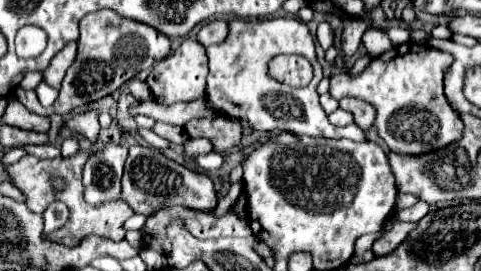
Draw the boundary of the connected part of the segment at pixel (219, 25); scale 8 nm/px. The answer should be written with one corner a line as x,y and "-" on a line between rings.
211,20
207,22
199,32
197,32
197,40
203,46
211,46
211,44
219,44
221,40
227,38
227,22
225,20

